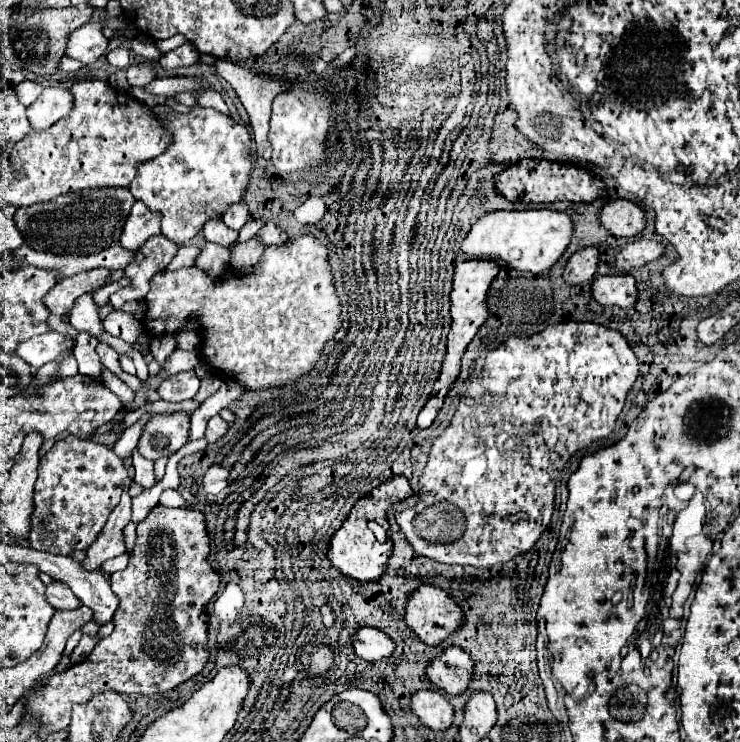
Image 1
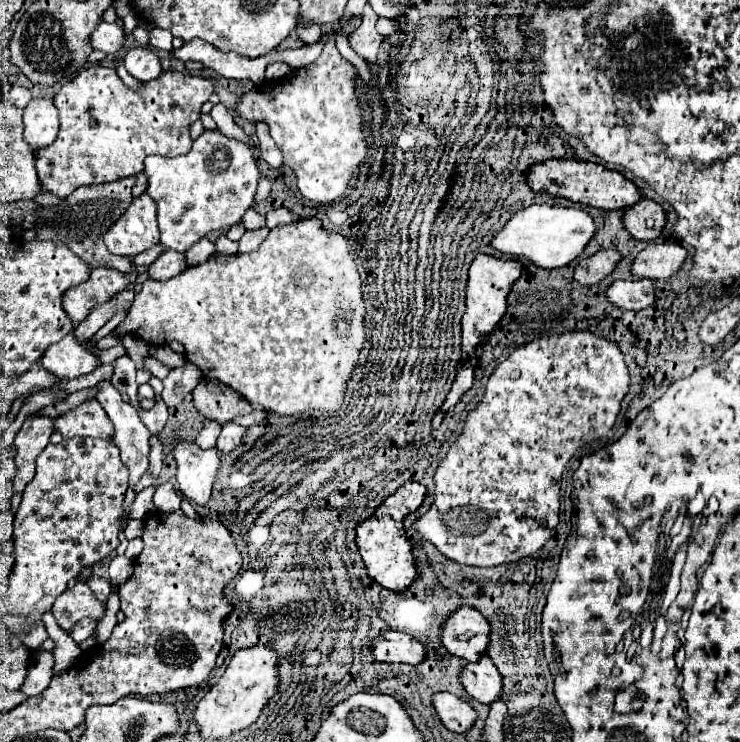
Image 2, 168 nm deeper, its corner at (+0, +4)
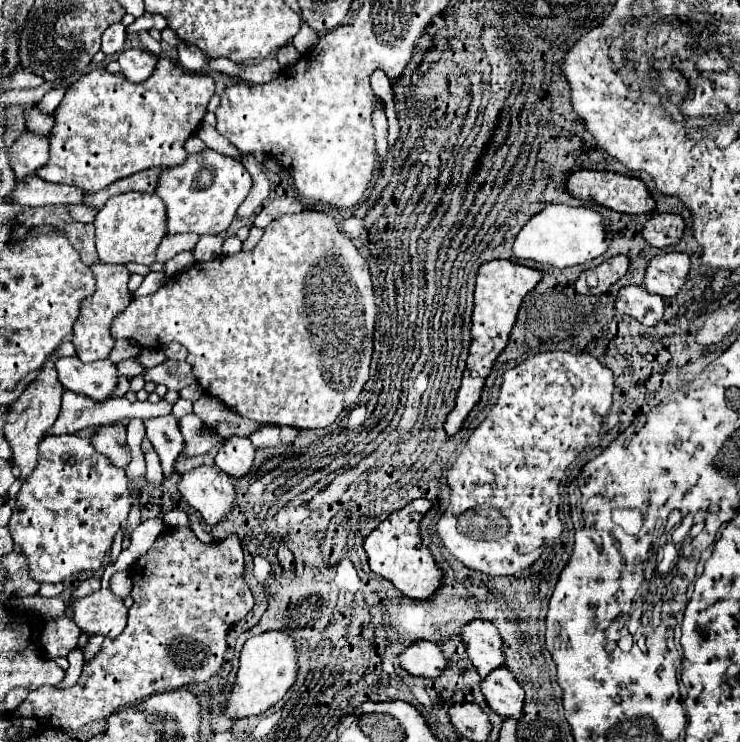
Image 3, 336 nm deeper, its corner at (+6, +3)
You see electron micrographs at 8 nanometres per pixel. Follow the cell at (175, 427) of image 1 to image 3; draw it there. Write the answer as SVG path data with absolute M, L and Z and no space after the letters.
M198 466L190 472L180 474L176 488L182 498L210 526L214 526L220 518L228 516L228 512L236 504L230 476L224 474L218 466Z

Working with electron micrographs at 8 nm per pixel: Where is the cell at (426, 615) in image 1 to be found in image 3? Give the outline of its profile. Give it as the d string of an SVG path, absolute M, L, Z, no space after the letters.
M470 620L462 628L462 642L466 654L472 660L474 668L482 678L490 674L496 666L502 664L502 638L492 622L488 620Z

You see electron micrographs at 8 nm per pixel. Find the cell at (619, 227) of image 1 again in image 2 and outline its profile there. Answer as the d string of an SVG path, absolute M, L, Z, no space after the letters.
M642 199L640 203L624 211L624 225L628 233L640 241L656 241L664 231L664 223L666 211L662 209L662 205L650 199Z

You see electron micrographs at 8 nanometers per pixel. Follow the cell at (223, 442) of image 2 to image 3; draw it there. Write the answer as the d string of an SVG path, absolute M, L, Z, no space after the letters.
M230 436L214 456L214 464L226 474L240 478L252 470L254 446L246 436Z

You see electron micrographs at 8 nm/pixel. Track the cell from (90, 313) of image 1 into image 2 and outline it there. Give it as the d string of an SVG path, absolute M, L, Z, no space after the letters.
M120 357L114 361L116 365L116 371L114 371L114 377L112 377L112 385L119 391L120 394L126 393L130 395L130 404L136 409L141 408L137 395L138 395L138 383L136 382L136 369L134 369L134 363L128 359L128 357Z

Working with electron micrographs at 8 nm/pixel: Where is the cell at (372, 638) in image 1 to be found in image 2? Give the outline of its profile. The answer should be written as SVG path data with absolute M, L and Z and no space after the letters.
M384 631L384 635L372 641L372 645L374 645L374 657L382 663L418 665L426 659L426 647L406 633Z

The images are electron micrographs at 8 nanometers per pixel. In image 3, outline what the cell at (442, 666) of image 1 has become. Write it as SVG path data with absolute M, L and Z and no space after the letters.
M496 668L480 682L480 690L486 698L486 704L500 716L518 718L524 704L524 690L512 678L510 670Z

